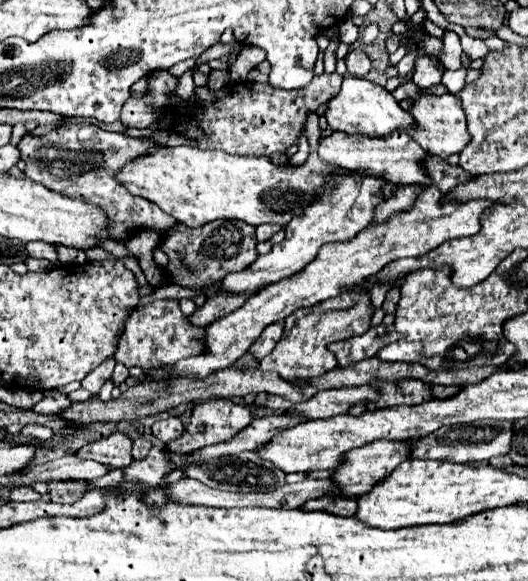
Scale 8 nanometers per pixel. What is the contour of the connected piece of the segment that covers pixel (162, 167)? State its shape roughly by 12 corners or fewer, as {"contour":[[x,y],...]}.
{"contour":[[308,114],[302,166],[156,146],[116,180],[198,228],[286,226],[334,170]]}

